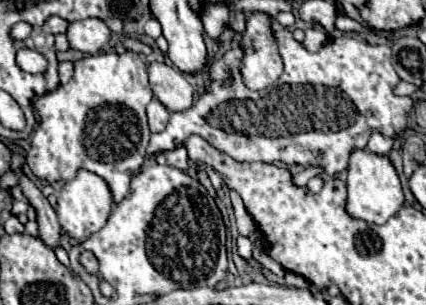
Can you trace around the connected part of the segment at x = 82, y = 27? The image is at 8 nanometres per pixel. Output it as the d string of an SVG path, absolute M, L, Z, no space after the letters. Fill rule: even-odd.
M83 19L69 23L67 37L71 43L71 49L77 49L81 53L99 53L111 39L111 29L101 19Z

